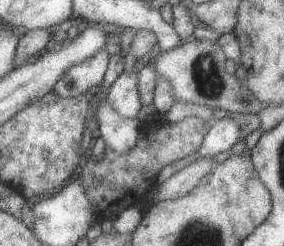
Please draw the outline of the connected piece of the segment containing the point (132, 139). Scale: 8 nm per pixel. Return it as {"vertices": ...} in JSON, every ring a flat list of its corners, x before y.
{"vertices":[[104,97,92,122,98,122,99,131,107,148,119,155,125,155,137,147,137,141,144,126,137,117,125,119,117,115]]}

